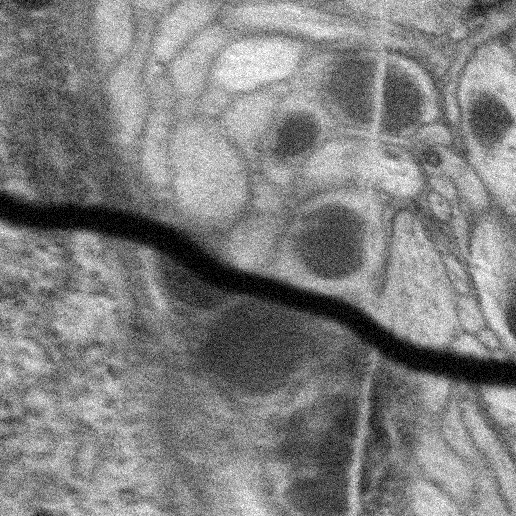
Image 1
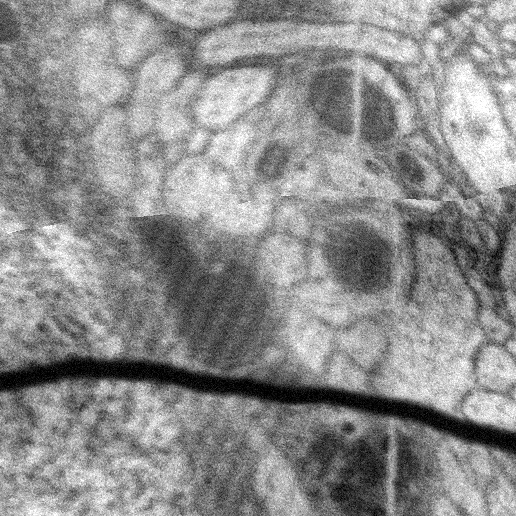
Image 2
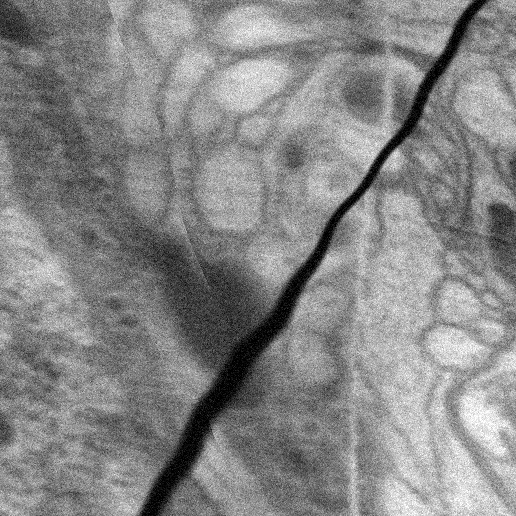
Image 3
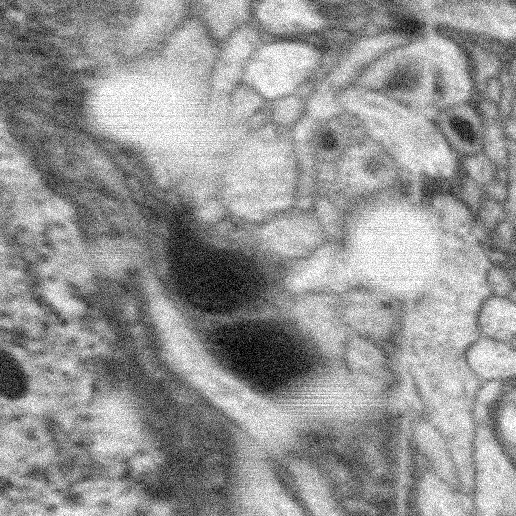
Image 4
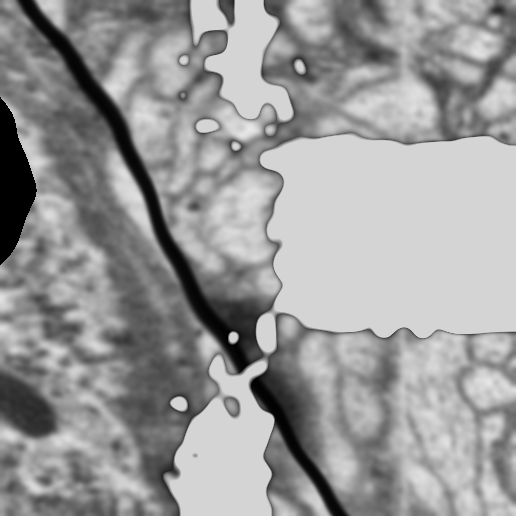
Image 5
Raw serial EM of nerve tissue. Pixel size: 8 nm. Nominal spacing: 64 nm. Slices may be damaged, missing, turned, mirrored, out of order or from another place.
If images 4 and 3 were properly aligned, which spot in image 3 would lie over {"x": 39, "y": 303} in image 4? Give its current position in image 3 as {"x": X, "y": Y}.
{"x": 29, "y": 359}

